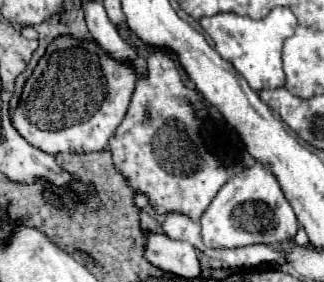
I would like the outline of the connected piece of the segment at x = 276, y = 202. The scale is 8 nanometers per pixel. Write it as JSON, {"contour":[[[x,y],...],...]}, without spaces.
{"contour":[[[255,162],[229,178],[203,212],[199,224],[207,248],[223,248],[223,234],[243,244],[283,244],[293,240],[299,228],[295,212],[283,196],[273,170],[261,162]]]}

